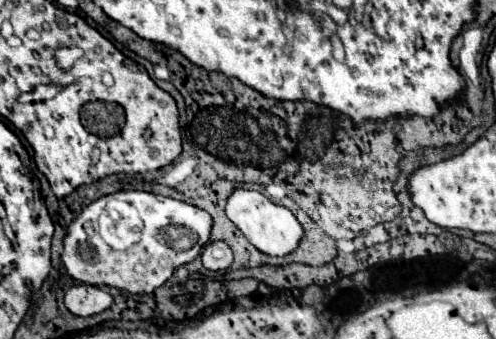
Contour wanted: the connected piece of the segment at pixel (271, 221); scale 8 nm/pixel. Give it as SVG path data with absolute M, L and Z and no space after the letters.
M235 189L229 199L227 199L227 205L225 205L225 215L229 221L235 223L235 227L245 235L249 237L249 243L253 243L259 251L267 253L267 255L277 255L277 257L283 257L287 253L291 253L297 243L301 241L303 237L303 229L299 225L299 221L295 219L295 215L281 207L281 205L275 205L271 203L263 193L259 191L249 191L249 189Z

